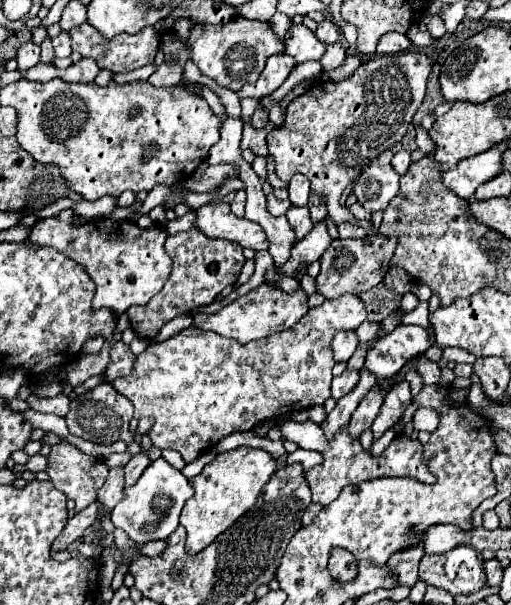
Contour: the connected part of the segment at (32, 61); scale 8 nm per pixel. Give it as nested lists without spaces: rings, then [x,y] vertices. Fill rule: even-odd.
[[[26,41],[26,43],[18,49],[16,61],[18,61],[18,69],[20,69],[20,71],[34,67],[34,65],[40,61],[40,45],[36,45],[34,41]]]

